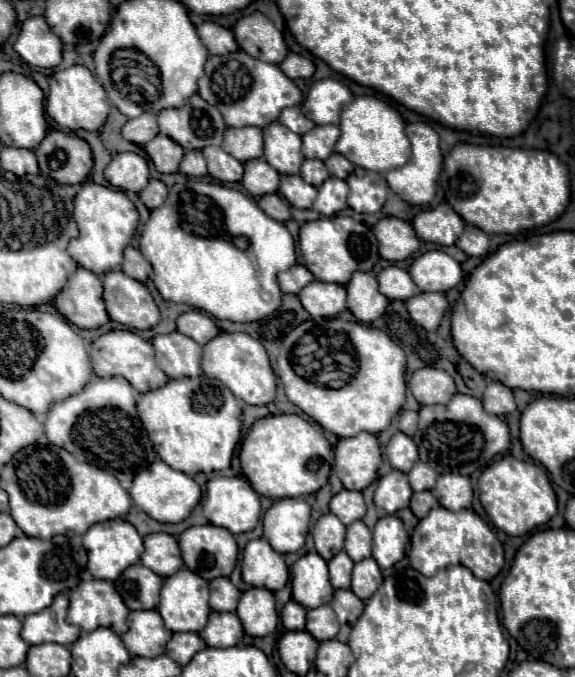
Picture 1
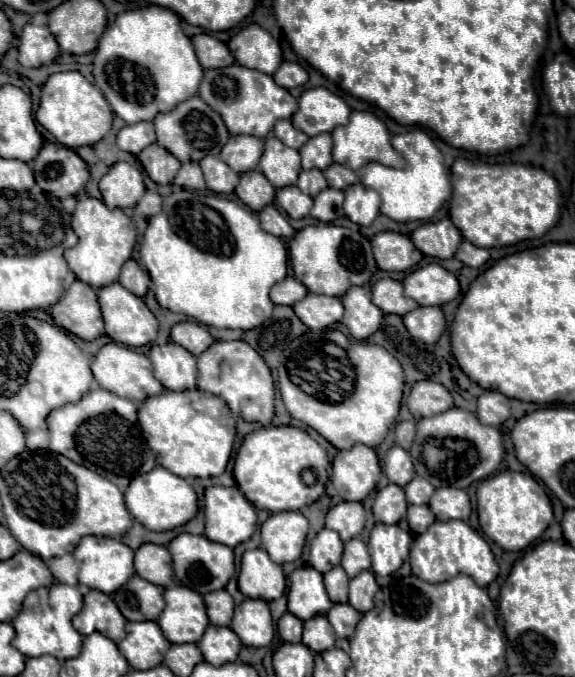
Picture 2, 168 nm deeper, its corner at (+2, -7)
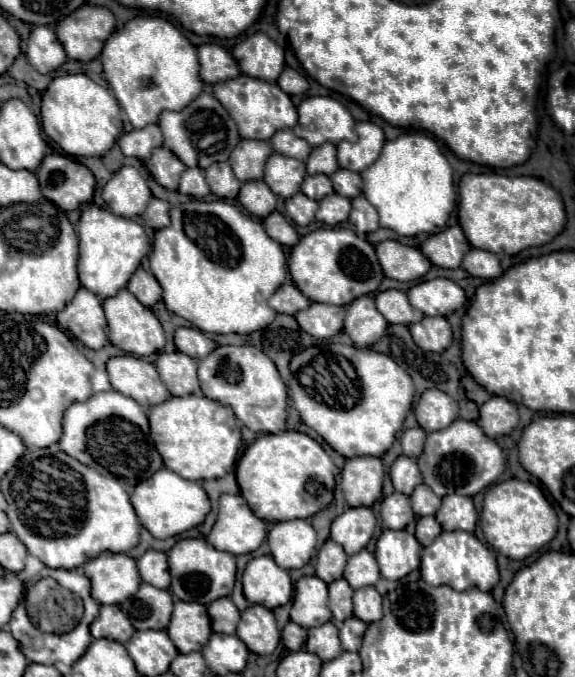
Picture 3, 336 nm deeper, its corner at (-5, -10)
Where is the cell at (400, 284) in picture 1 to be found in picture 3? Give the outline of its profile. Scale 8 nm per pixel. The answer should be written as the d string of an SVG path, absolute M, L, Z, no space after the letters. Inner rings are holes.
M395 289L383 291L375 297L375 305L377 305L377 311L391 325L411 325L411 323L419 323L419 319L423 319L423 313L415 311L409 305L407 295L403 291L395 291Z

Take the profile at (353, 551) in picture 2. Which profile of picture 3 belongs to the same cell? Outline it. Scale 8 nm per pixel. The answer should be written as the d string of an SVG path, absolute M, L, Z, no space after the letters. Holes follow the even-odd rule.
M363 549L357 555L349 557L343 577L347 579L347 583L351 583L353 589L359 589L359 587L375 585L379 581L381 573L379 573L375 557L367 549Z

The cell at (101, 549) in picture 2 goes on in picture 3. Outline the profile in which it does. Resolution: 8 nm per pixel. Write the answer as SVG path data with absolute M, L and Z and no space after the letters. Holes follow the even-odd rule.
M105 551L83 565L91 581L91 597L101 605L119 605L135 595L141 577L135 559L125 553Z

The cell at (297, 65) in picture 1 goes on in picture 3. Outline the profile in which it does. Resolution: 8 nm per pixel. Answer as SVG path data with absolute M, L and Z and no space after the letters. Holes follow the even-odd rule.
M291 67L283 69L283 75L279 75L277 85L283 91L287 91L287 95L303 95L309 89L307 79L301 73L297 73L295 69L291 69Z

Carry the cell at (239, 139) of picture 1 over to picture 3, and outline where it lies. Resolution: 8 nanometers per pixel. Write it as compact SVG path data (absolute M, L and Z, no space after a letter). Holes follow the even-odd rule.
M239 141L229 155L229 165L239 181L263 179L263 169L273 153L269 141Z

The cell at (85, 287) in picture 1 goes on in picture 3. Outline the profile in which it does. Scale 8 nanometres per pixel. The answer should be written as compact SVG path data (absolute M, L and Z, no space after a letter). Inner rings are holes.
M81 287L75 299L57 313L57 323L89 349L101 349L107 343L107 321L97 295Z

